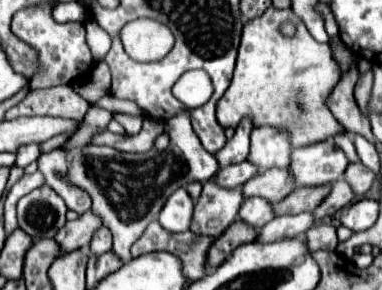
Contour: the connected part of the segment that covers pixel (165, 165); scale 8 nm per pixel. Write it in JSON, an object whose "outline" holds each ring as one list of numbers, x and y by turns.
{"outline":[[187,71,173,85,173,95,181,101,183,109,165,121,165,133,171,139,171,145,165,151,147,151,147,153,123,153,113,147,85,145,73,149,65,181,87,191,93,205,91,211,101,219,103,227,113,233,113,251,127,263,131,259,129,247,145,231,145,227,157,219,165,199,177,189,187,187,191,181,205,183,211,179,219,163,215,155,205,151,197,133,191,125,189,109,201,107,213,93,213,85,205,71]]}

